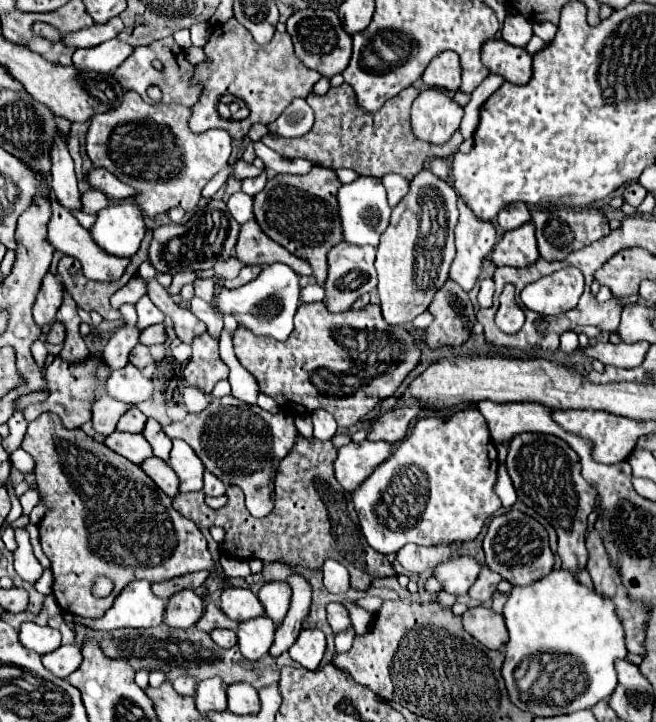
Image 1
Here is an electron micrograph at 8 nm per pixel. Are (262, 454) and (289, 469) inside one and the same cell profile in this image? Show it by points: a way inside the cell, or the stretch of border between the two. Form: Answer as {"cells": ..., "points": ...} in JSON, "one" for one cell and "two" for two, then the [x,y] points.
{"cells":"two","points":[[262,517],[266,517],[274,507],[273,478],[274,474],[276,474],[277,464],[281,464],[281,461],[294,449],[298,436],[300,436]]}

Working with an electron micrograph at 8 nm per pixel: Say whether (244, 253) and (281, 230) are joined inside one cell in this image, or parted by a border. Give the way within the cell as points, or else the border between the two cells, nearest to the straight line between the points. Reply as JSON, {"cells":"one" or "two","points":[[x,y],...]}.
{"cells":"two","points":[[254,218],[257,220],[259,227],[267,234],[267,237],[276,241],[281,247],[287,249],[289,253],[296,255],[303,261],[307,261]]}

